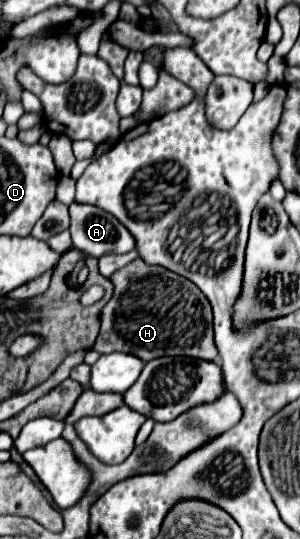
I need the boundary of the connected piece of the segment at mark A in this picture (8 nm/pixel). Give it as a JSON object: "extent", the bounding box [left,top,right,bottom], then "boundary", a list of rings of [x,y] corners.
{"extent":[70,204,136,258],"boundary":[[[70,204],[70,234],[78,250],[96,258],[104,254],[126,254],[136,248],[136,240],[124,224],[90,204]]]}

